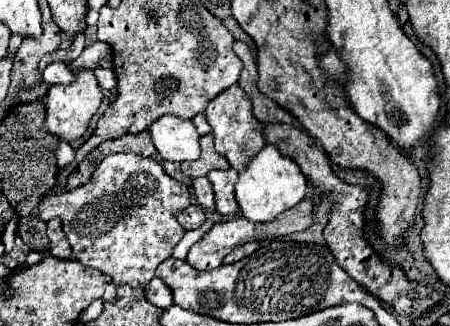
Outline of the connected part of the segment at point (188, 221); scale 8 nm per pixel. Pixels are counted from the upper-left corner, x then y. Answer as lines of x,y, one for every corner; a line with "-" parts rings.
189,205
187,209
181,211
181,215
175,217
183,229
199,229
205,221
205,211
199,205

